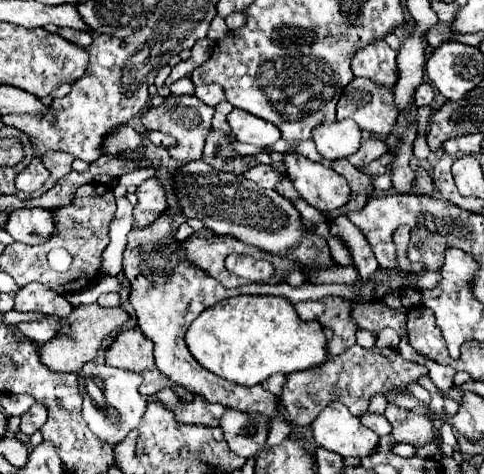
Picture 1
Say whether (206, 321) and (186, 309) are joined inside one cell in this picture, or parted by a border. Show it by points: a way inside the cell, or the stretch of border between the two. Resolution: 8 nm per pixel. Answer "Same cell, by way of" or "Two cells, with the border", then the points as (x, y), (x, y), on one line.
Two cells, with the border (224, 300), (218, 301), (209, 309), (202, 311), (192, 321), (192, 324), (186, 331), (185, 341)

